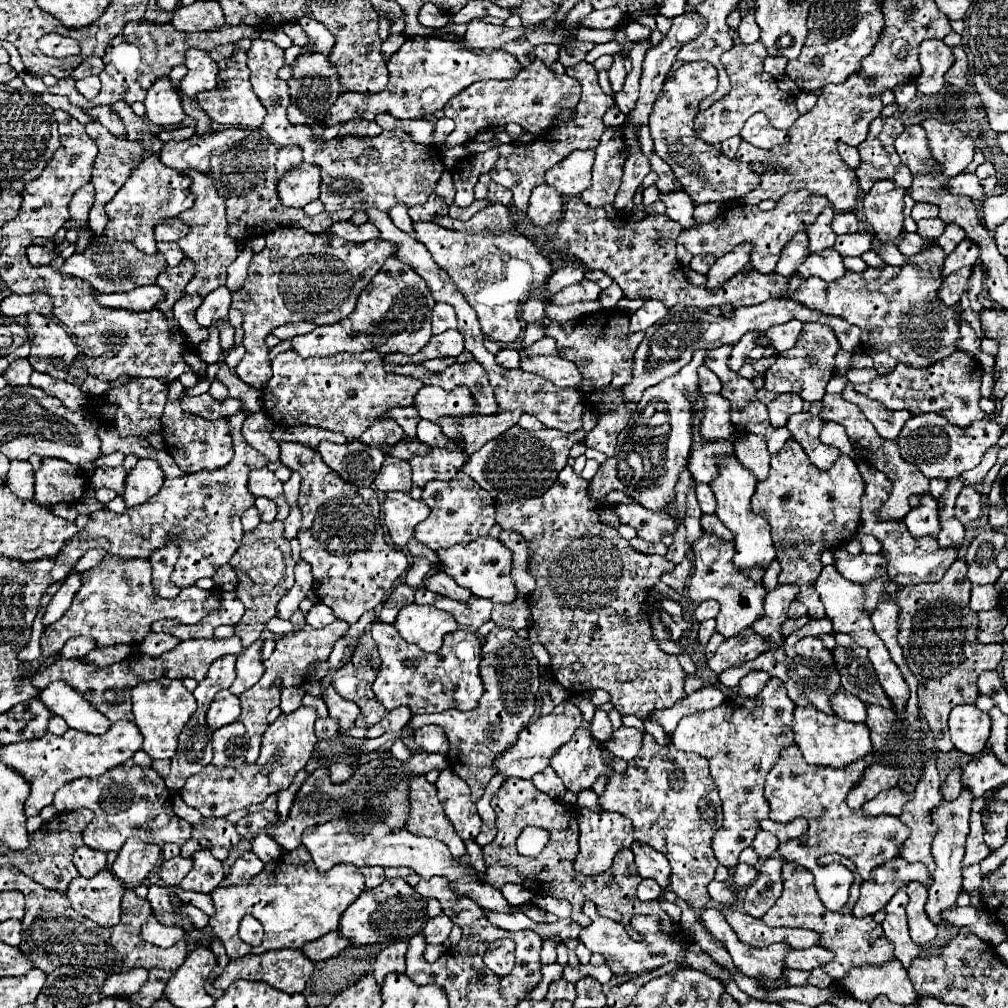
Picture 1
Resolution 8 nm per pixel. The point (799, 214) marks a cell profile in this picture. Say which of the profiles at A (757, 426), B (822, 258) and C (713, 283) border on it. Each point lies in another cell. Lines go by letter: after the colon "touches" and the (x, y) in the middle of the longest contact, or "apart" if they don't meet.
A: apart
B: apart
C: touches (737, 245)

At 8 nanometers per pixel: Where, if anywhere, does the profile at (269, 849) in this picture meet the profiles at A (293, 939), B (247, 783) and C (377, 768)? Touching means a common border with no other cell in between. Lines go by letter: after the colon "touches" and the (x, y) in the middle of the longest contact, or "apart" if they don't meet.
A: touches (272, 861)
B: apart
C: touches (277, 844)

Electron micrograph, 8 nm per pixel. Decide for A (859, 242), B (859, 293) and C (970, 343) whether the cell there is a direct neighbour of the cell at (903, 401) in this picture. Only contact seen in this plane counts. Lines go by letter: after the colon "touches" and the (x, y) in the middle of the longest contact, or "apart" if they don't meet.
A: apart
B: touches (916, 368)
C: touches (967, 352)

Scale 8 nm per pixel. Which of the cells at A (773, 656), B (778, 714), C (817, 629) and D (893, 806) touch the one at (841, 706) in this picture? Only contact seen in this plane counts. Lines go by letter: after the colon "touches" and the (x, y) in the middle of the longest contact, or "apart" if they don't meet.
A: touches (830, 698)
B: apart
C: apart
D: apart

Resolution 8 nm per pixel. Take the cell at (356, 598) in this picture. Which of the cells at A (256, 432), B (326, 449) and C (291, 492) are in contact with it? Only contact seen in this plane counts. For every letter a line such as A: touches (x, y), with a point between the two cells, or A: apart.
A: touches (279, 451)
B: touches (337, 473)
C: touches (299, 485)

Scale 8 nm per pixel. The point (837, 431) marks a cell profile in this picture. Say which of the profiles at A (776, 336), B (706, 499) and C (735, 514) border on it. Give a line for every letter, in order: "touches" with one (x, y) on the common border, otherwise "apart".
A: apart
B: apart
C: apart

